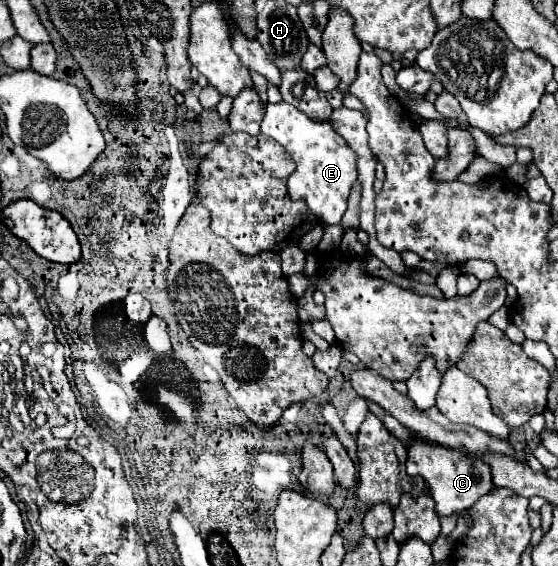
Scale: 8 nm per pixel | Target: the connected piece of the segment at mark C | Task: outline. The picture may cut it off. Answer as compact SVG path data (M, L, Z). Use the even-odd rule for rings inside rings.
M419 439L409 443L407 475L421 477L425 481L427 493L437 503L437 507L435 507L437 515L457 515L457 513L473 507L473 503L477 503L477 499L481 499L485 493L489 493L493 489L489 465L485 465L483 461L467 459L467 455L457 449L449 449L449 447L429 443L429 441L419 441Z

